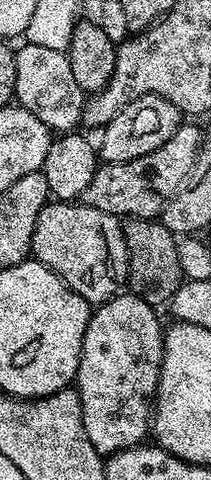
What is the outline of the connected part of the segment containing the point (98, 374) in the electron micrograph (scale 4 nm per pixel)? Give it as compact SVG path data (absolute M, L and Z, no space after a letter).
M121 294L111 296L105 304L99 305L88 319L86 334L82 338L82 354L78 362L74 387L82 402L82 426L86 426L86 438L90 438L90 446L94 446L94 450L98 450L101 457L107 458L127 448L135 448L143 445L145 443L144 435L146 437L149 435L156 398L156 387L160 381L160 367L162 366L162 358L164 357L164 333L166 331L165 325L163 323L160 325L160 316L158 313L160 312L155 307L144 302L142 298L133 294Z

